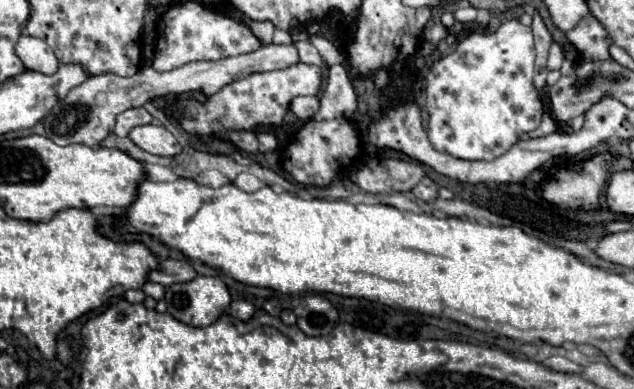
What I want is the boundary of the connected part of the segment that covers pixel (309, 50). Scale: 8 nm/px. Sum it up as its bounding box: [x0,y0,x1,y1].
[292,40,322,66]

